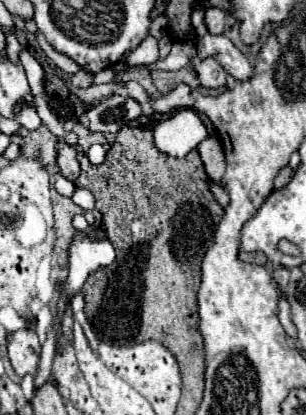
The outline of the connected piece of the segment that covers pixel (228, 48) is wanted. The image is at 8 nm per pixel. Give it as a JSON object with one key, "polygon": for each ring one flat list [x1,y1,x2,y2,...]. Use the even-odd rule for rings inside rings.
{"polygon":[[205,35,198,41,197,56,203,60,215,57,223,68,239,81,251,77,251,63,247,57,235,47,233,42,224,35]]}

